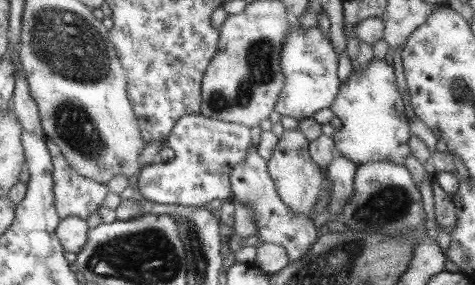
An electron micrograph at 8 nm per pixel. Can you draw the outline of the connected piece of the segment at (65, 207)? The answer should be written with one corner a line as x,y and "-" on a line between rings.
45,138
45,144
53,165
53,207
59,219
74,216
86,220
93,213
102,212
101,204
108,193
105,184
96,183
76,173
54,143

